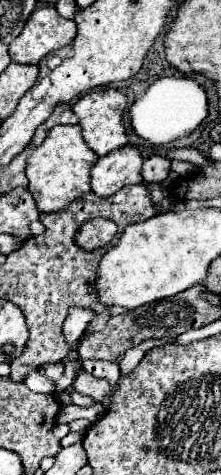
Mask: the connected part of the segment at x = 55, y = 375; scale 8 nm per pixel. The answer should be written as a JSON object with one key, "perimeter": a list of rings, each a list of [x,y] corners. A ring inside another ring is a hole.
{"perimeter":[[[63,363],[45,364],[42,366],[41,371],[49,379],[57,381],[64,374],[64,368],[65,366]]]}

